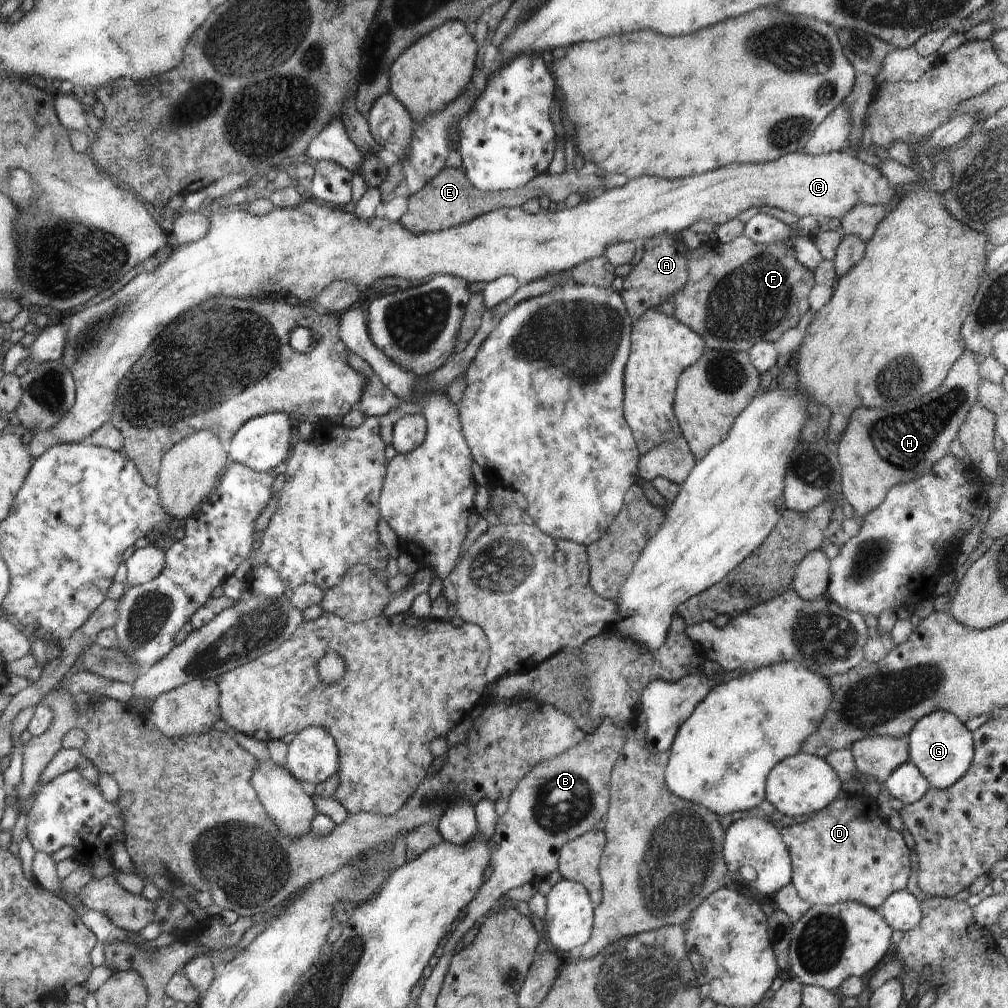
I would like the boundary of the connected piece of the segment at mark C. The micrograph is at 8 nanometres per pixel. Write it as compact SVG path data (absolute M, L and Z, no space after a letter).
M802 152L783 155L774 162L754 164L734 164L710 174L690 176L676 180L662 180L654 176L630 179L621 187L603 190L599 195L588 198L574 208L561 205L556 210L528 212L523 207L504 207L491 210L472 222L464 223L443 231L414 234L400 221L392 222L386 217L361 219L351 209L330 209L314 203L314 198L306 196L300 205L290 208L275 207L269 214L254 216L246 210L224 211L224 214L210 216L208 234L201 240L190 240L190 244L175 244L168 260L162 260L152 272L140 272L122 290L106 298L98 306L90 306L84 312L67 317L70 338L63 362L70 368L77 382L77 401L72 412L66 414L60 424L46 432L33 432L30 450L34 460L44 456L50 448L58 444L86 443L102 425L110 422L116 401L118 384L140 358L140 354L162 334L162 330L176 320L188 308L208 300L210 296L232 296L232 298L272 298L273 294L284 292L306 300L315 300L330 282L352 281L356 284L372 284L374 278L395 276L408 283L418 283L428 276L437 274L452 275L468 282L492 282L505 275L515 276L519 282L536 281L552 276L555 272L568 271L586 260L593 260L605 252L610 245L619 242L636 242L655 237L657 234L677 234L689 228L694 222L724 224L736 219L742 211L752 206L771 206L798 215L824 216L839 219L846 217L861 204L884 206L892 198L892 188L885 176L876 167L862 162L858 156L846 152L830 152L824 155L810 155Z

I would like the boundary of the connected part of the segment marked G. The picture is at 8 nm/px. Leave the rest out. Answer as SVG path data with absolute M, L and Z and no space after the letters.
M939 710L927 714L913 726L912 732L908 733L907 737L909 761L916 766L931 787L949 789L950 786L956 785L972 766L972 754L974 754L972 734L962 724L961 719L951 712Z

